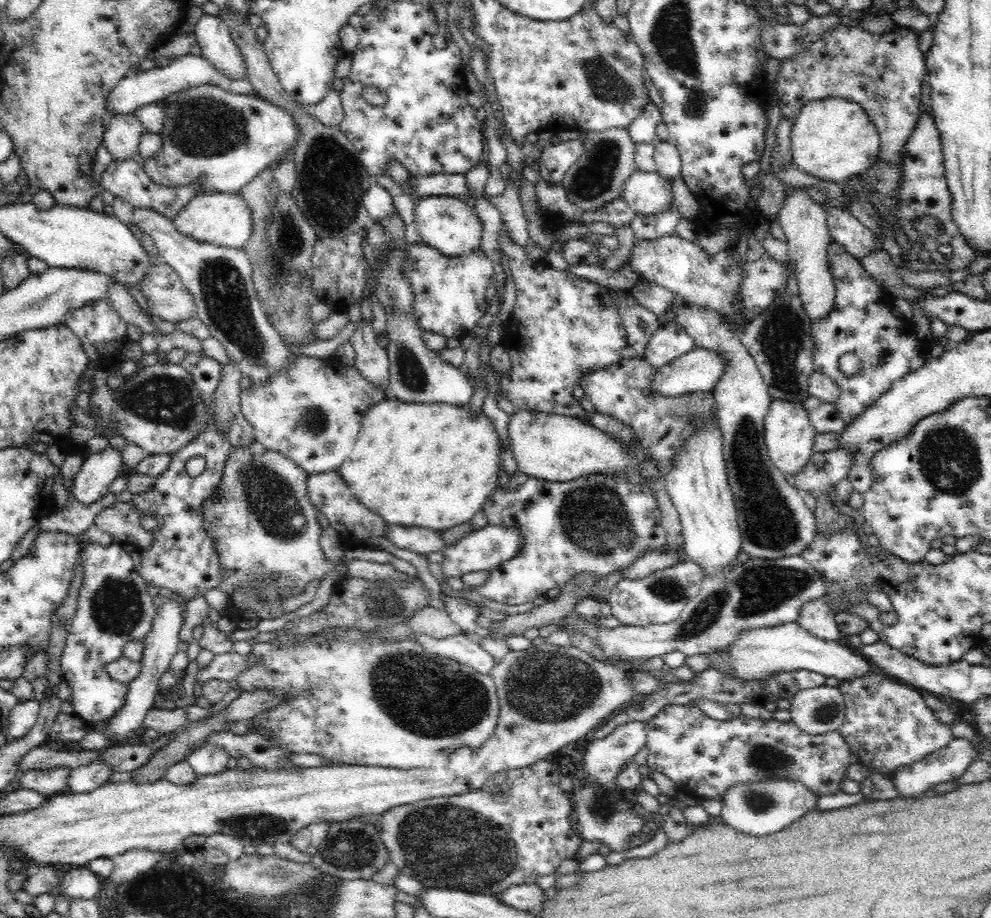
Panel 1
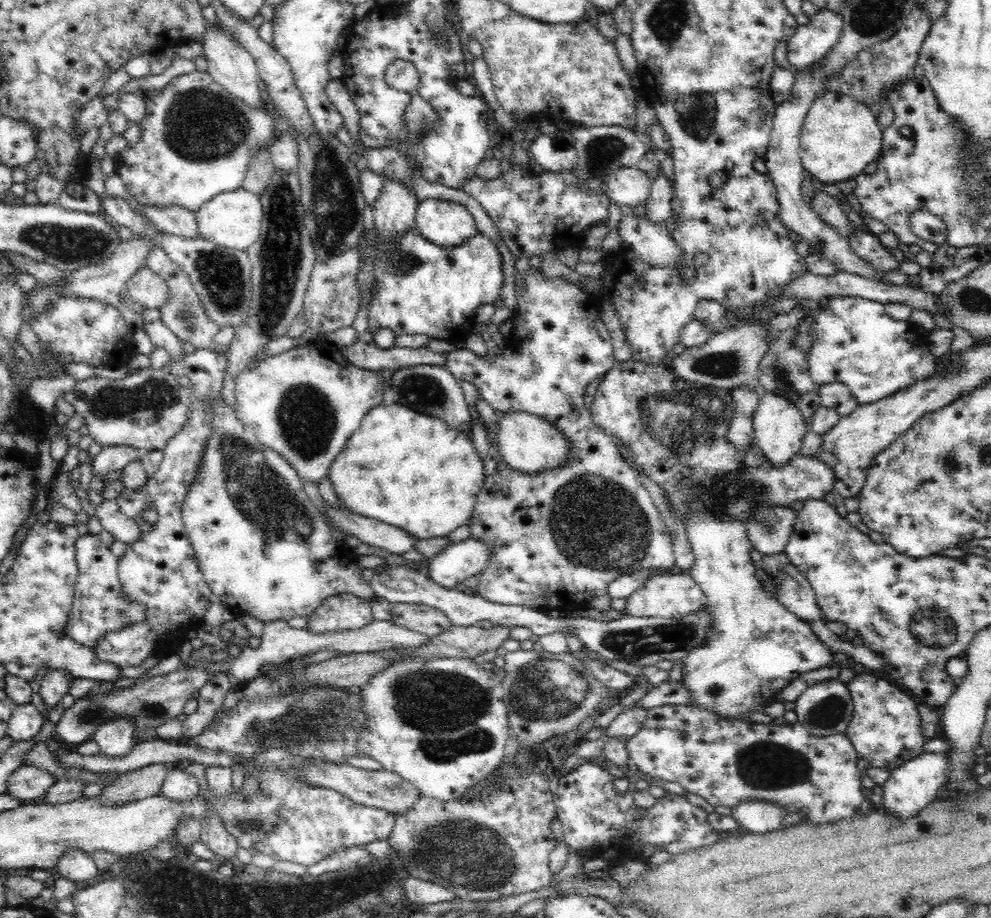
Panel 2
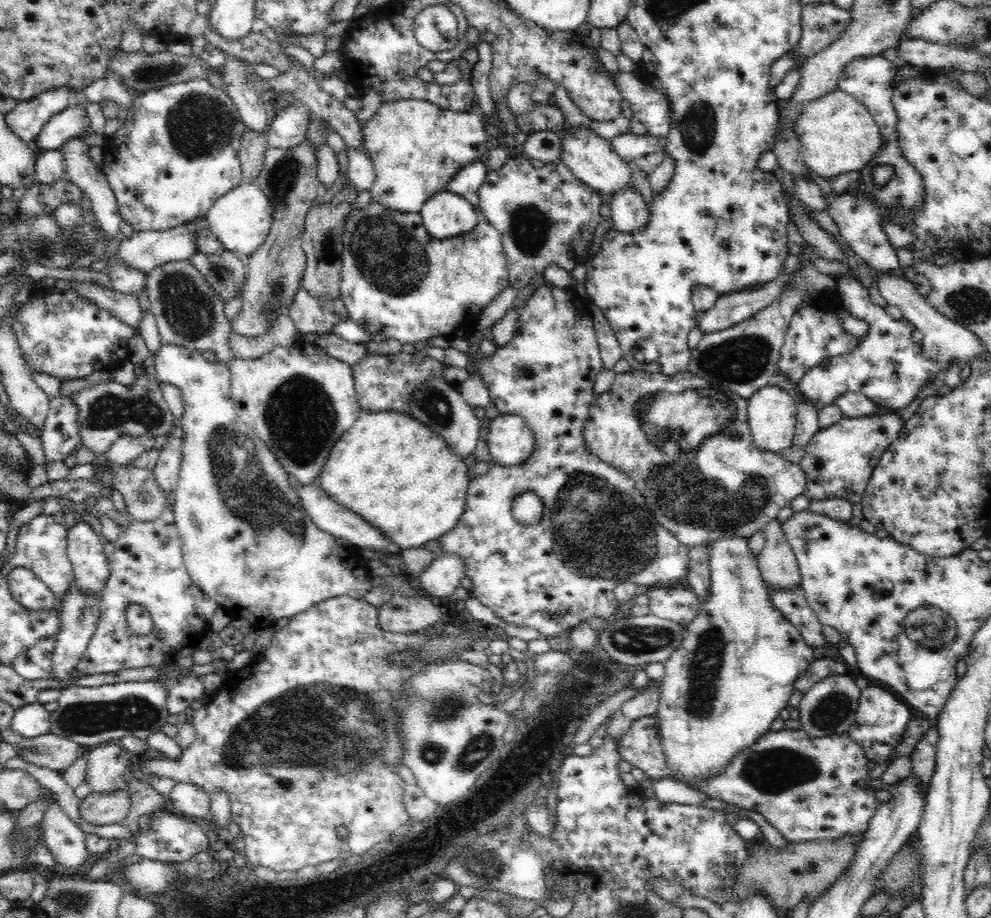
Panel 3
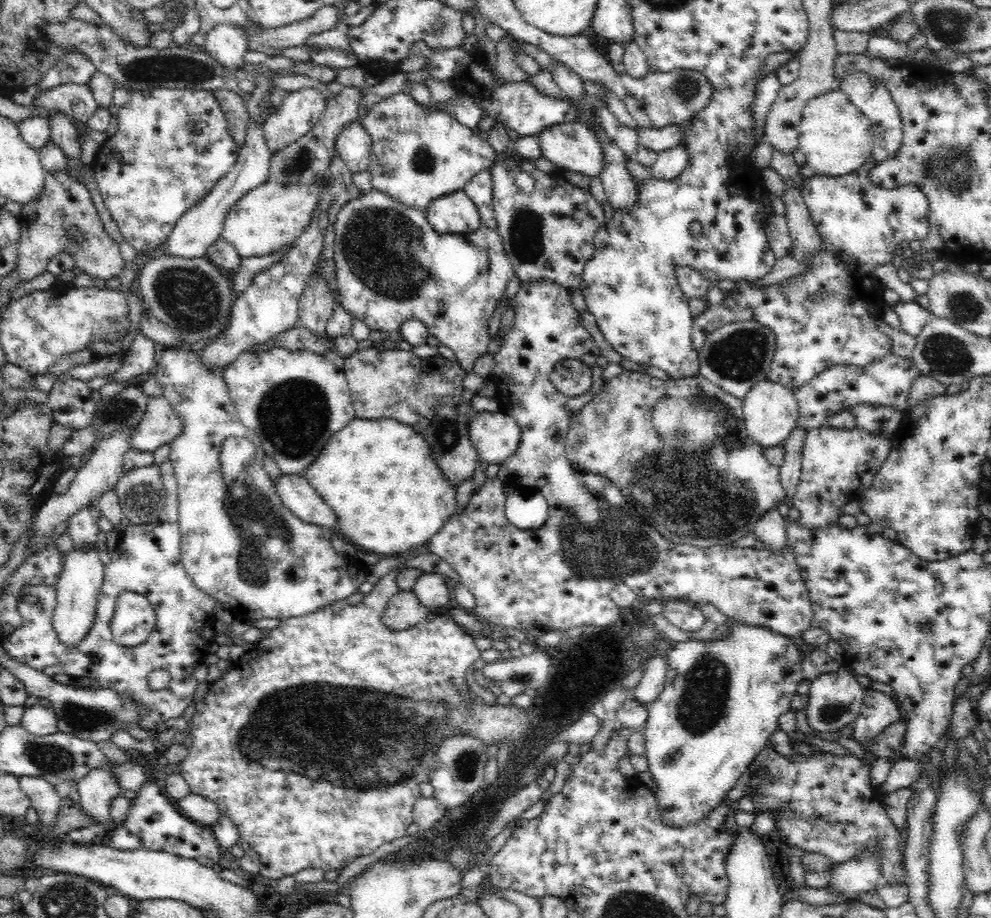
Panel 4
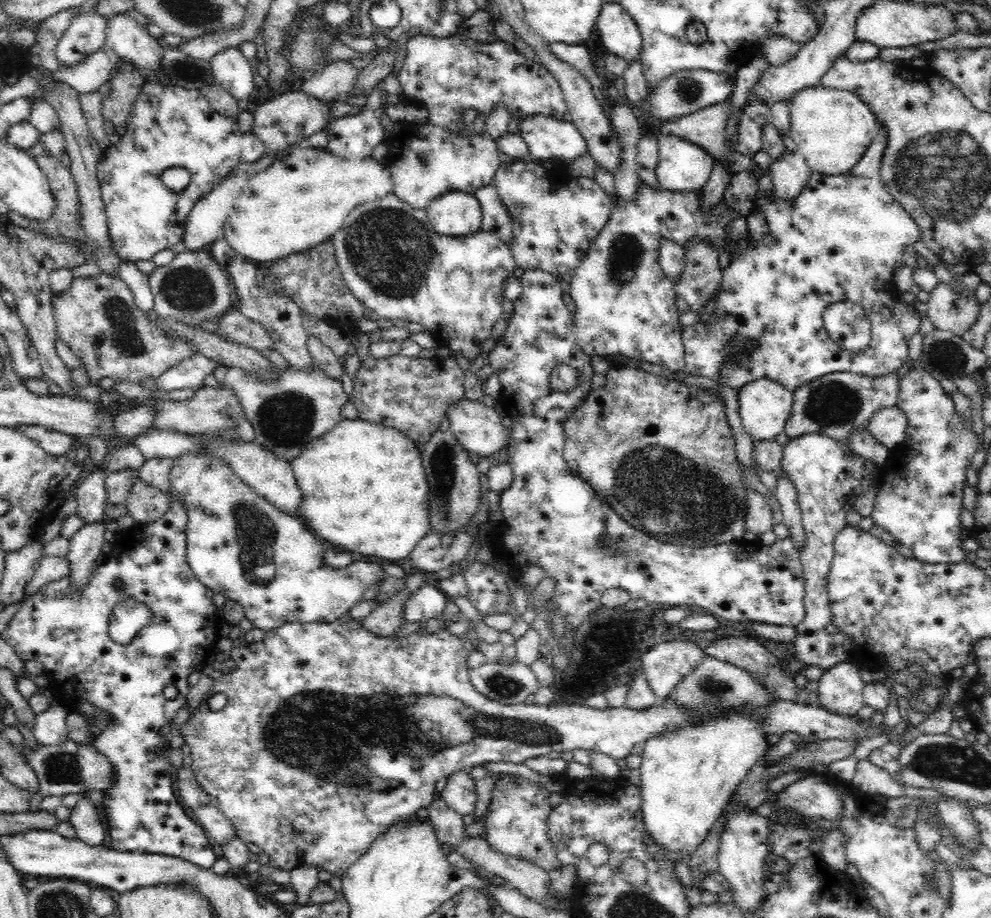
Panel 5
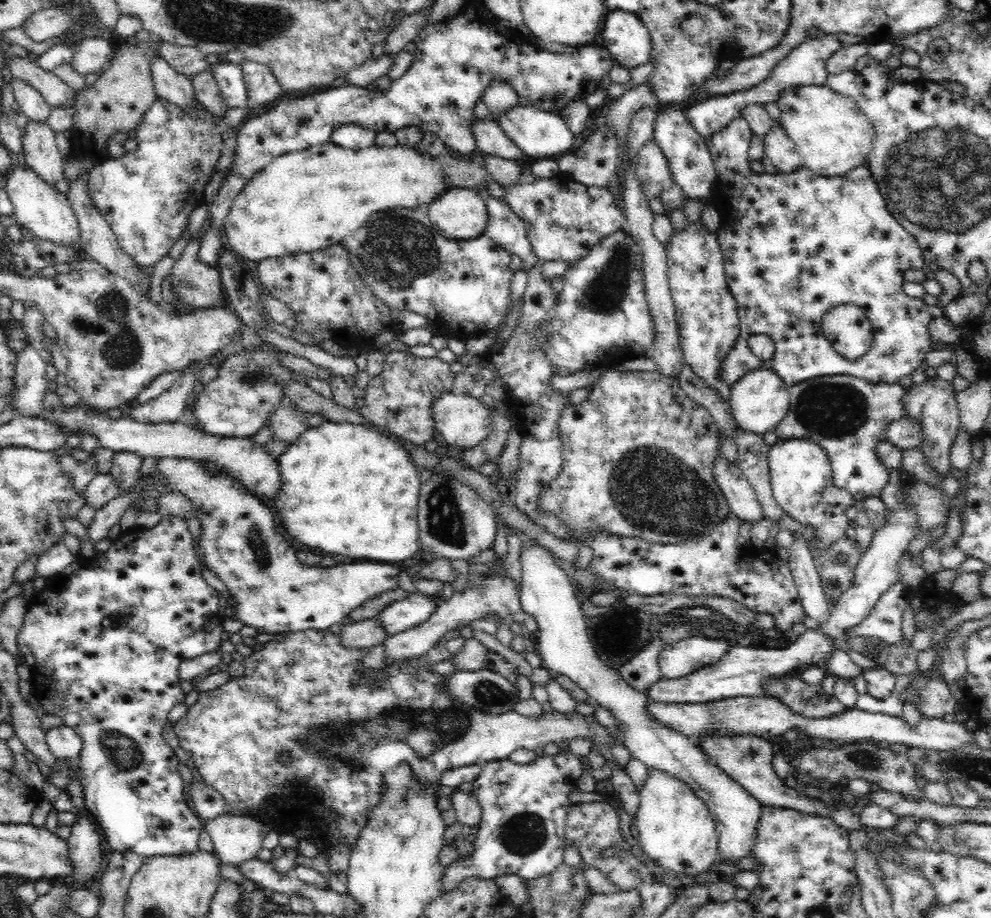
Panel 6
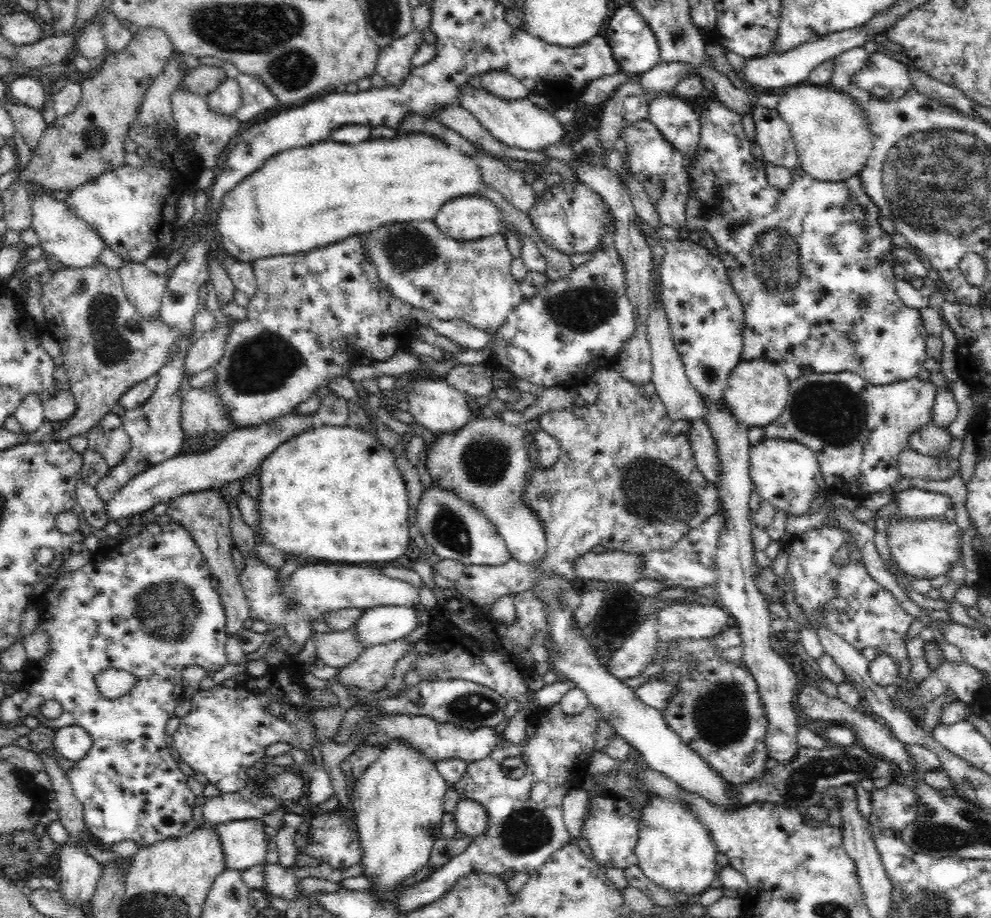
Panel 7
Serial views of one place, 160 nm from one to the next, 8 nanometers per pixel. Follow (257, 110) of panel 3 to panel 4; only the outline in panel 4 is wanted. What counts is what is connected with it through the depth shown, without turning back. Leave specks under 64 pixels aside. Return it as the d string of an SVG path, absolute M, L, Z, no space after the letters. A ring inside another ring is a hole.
M249 121L245 141L241 146L235 166L214 184L214 188L200 202L196 202L176 221L173 231L164 242L168 248L168 255L182 258L206 256L208 247L221 237L221 228L227 212L242 195L268 179L272 153L264 143L262 128L263 125L254 125L254 121Z

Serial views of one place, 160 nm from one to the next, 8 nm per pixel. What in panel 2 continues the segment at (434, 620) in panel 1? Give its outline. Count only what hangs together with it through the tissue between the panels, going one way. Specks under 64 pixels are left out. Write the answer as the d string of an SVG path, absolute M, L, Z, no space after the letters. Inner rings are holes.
M410 603L394 604L386 621L427 637L438 636L452 625L451 620L441 610L425 604Z

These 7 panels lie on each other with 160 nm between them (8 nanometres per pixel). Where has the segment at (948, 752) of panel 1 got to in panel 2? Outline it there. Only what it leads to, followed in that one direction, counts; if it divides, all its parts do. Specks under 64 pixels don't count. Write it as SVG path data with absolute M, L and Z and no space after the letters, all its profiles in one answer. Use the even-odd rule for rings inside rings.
M921 753L920 756L906 761L890 773L883 787L882 803L878 806L893 818L906 820L918 816L928 804L937 799L937 792L947 780L948 763L944 753Z

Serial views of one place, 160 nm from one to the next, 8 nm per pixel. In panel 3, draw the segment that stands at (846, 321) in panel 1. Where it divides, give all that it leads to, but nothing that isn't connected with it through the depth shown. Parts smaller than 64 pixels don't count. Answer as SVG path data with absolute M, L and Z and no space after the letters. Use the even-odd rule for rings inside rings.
M848 273L836 277L835 282L837 297L844 302L844 307L848 307L853 317L870 324L870 332L868 336L864 336L860 348L854 352L826 359L820 366L808 370L796 383L794 393L804 397L804 401L814 405L818 412L825 406L834 405L836 399L845 392L864 394L882 408L905 408L908 411L920 388L930 383L933 378L943 377L941 369L935 361L924 358L920 346L910 340L916 330L914 324L904 318L900 321L892 319L880 306L872 304L868 288L864 287L857 277Z

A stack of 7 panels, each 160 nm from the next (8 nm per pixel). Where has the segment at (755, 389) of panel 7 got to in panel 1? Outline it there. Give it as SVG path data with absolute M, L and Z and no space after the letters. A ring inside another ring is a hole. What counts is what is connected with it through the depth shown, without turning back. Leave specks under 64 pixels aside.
M774 398L768 404L763 427L764 443L772 463L780 469L787 480L790 480L792 476L800 472L813 454L813 441L817 433L810 422L806 409L800 403Z

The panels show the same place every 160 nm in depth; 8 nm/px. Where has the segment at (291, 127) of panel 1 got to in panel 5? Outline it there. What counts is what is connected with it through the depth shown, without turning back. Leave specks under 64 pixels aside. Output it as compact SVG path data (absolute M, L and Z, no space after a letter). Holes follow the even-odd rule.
M146 82L139 95L127 120L126 133L117 144L104 150L96 172L111 242L119 258L126 262L152 260L162 250L181 246L192 207L226 176L230 168L241 162L240 129L236 120L212 109L199 89ZM176 167L186 169L190 175L188 186L180 192L168 190L161 179L162 172Z

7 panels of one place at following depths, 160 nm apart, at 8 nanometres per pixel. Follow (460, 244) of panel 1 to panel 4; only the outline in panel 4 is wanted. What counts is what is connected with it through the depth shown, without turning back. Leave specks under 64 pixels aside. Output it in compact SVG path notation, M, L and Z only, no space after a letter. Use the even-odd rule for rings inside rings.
M463 190L433 200L425 215L440 234L473 233L481 225L477 206Z

